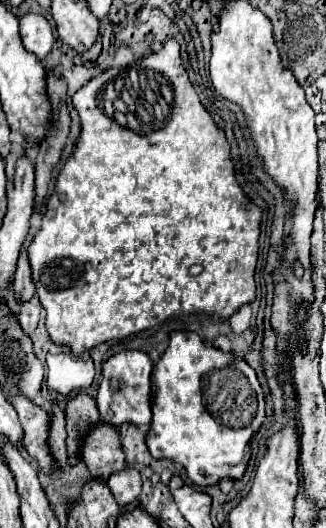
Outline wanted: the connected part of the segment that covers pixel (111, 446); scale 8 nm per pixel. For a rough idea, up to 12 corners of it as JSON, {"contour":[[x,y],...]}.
{"contour":[[109,424],[87,430],[81,458],[107,482],[125,468],[119,434]]}

